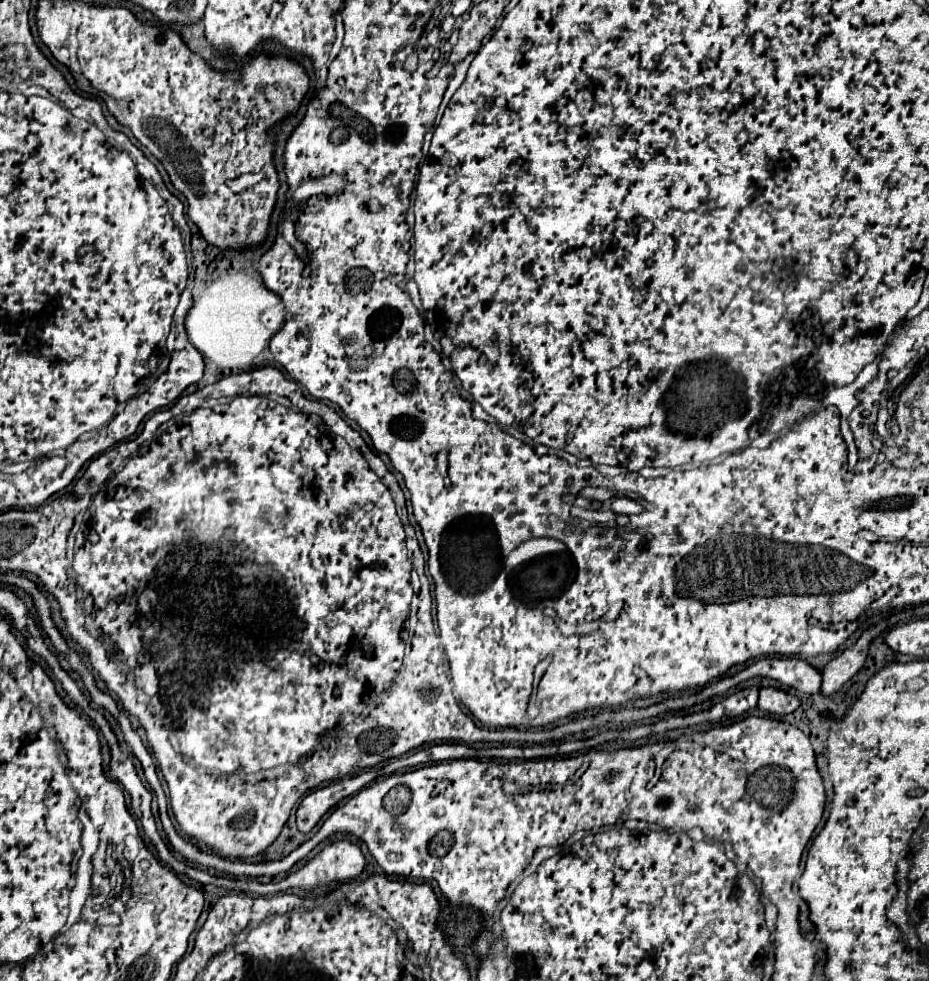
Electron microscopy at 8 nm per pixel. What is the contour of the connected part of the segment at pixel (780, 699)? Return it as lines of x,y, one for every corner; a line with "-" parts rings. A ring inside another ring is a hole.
761,688
759,692
759,710
767,716
785,716
797,710
799,698
775,688

